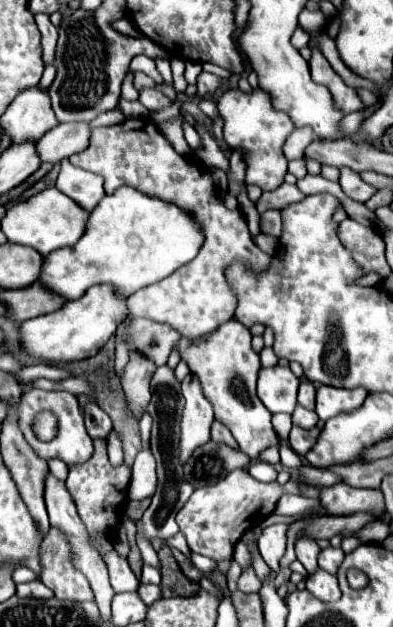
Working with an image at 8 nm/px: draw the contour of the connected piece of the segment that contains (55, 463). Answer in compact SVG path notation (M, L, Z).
M52 458L48 461L49 471L59 480L65 481L68 475L68 467L59 458Z

